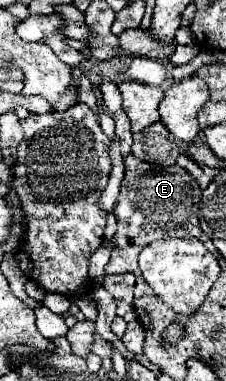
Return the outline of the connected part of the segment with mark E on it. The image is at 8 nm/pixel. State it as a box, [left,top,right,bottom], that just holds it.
[105,155,201,275]

